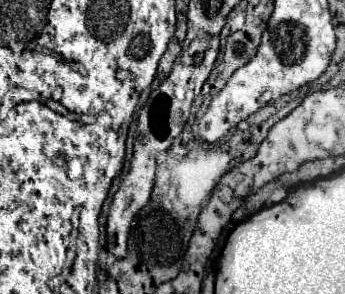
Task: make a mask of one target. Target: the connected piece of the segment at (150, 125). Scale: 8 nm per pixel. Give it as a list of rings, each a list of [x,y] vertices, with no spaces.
[[[178,58],[172,66],[170,76],[154,90],[150,92],[146,104],[142,106],[138,114],[138,128],[134,134],[134,156],[130,160],[130,172],[122,180],[122,186],[112,198],[110,214],[108,214],[108,224],[106,224],[106,240],[108,240],[108,252],[114,254],[116,258],[126,256],[126,242],[128,242],[128,232],[132,226],[132,218],[148,204],[150,192],[154,186],[154,172],[156,172],[156,158],[160,152],[166,152],[172,146],[172,140],[182,132],[190,106],[194,100],[194,74],[196,66],[194,64],[182,64],[182,58]]]

